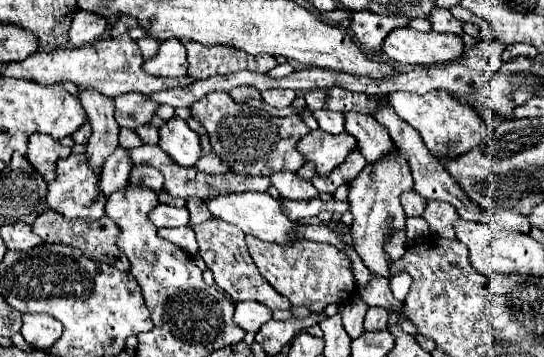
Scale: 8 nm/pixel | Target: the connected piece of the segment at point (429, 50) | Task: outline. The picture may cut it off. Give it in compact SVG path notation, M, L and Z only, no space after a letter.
M410 26L392 30L382 42L388 58L400 64L454 62L462 56L462 48L462 38L456 34L440 34L434 30L418 32Z

